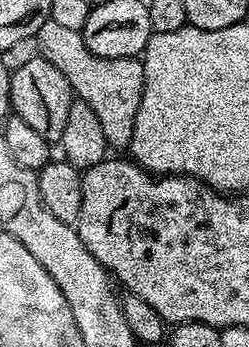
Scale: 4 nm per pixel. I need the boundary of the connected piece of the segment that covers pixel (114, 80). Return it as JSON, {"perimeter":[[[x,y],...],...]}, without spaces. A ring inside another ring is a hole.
{"perimeter":[[[51,18],[39,27],[34,42],[38,44],[39,55],[65,74],[73,93],[79,99],[86,101],[94,110],[94,114],[101,123],[108,146],[114,150],[116,148],[127,149],[133,138],[134,120],[137,117],[138,106],[141,105],[142,90],[145,84],[143,61],[137,57],[100,58],[90,52],[85,44],[83,33],[66,29]]]}

